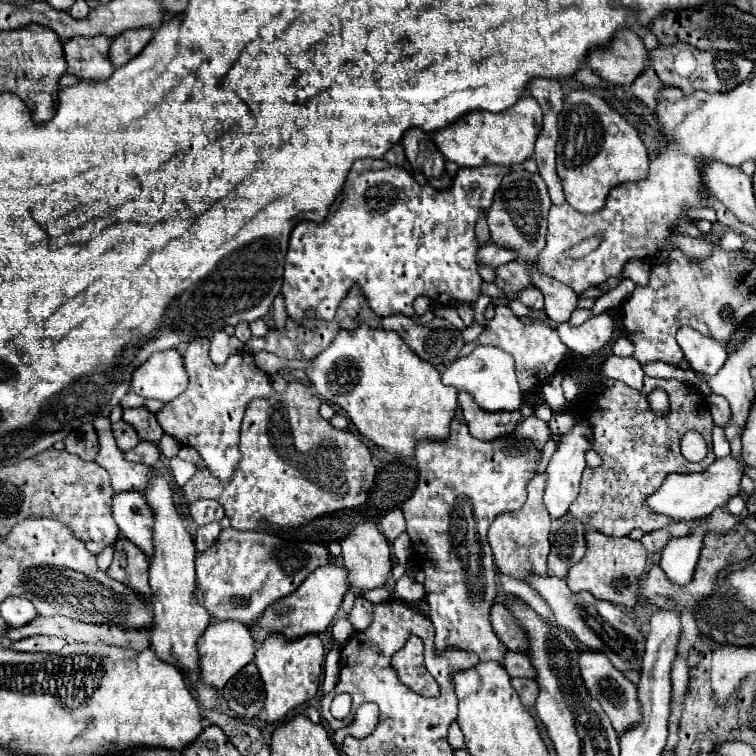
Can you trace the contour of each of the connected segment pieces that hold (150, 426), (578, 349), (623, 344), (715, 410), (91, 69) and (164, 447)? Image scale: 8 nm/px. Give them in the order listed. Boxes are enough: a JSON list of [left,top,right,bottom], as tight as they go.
[[123,406,163,442],[557,312,613,356],[611,338,633,356],[707,394,729,426],[65,36,113,80],[158,433,180,458]]

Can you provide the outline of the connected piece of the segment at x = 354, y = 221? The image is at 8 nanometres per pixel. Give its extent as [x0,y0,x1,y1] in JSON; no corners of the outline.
[281,158,511,322]

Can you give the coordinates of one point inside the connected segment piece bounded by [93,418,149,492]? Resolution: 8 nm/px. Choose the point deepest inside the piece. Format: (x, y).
(125, 475)

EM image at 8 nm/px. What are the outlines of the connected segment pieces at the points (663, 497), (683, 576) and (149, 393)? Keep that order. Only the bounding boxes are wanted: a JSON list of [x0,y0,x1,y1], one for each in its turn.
[[647,456,745,524],[659,518,707,586],[131,350,189,402]]

